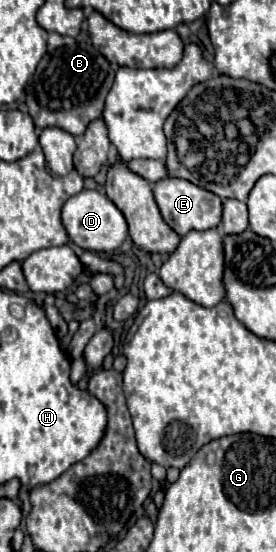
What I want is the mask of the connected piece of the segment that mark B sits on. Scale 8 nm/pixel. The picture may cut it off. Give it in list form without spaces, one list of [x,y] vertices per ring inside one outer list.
[[[82,30],[76,38],[60,36],[60,34],[52,32],[48,36],[48,52],[42,56],[32,80],[24,88],[26,106],[28,106],[28,112],[30,112],[32,120],[34,120],[34,126],[38,126],[38,128],[54,126],[54,128],[62,128],[62,130],[70,132],[72,136],[82,136],[86,126],[92,120],[96,120],[98,116],[102,116],[104,100],[106,100],[106,94],[110,92],[110,86],[112,86],[112,80],[114,80],[114,72],[116,72],[114,66],[92,46],[86,30]]]

